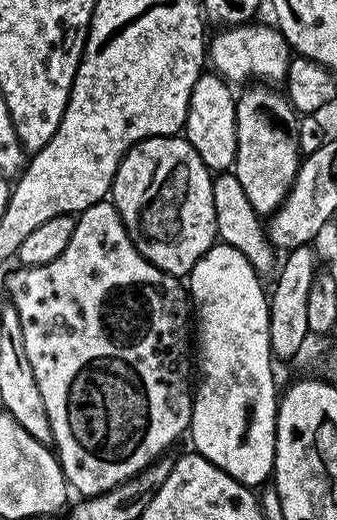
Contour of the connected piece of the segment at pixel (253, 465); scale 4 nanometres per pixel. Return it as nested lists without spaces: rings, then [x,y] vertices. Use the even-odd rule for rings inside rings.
[[[216,243],[189,274],[189,300],[197,326],[197,384],[189,438],[194,452],[248,487],[262,486],[275,467],[277,389],[271,370],[269,297],[260,274],[233,247]]]

